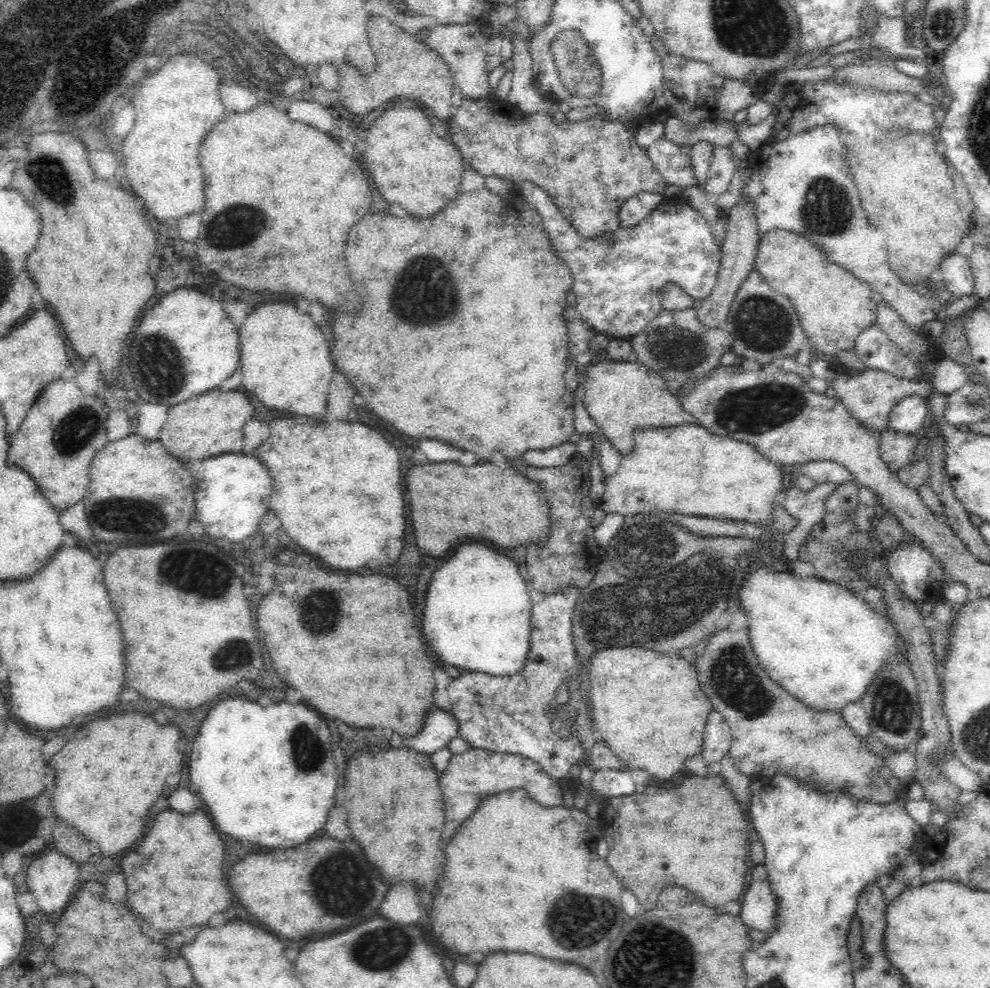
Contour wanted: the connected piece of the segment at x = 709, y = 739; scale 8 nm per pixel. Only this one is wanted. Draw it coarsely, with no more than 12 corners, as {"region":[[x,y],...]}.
{"region":[[724,717],[707,718],[701,750],[705,763],[729,756],[731,732]]}

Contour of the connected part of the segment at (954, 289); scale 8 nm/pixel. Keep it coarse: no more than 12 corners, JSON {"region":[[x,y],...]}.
{"region":[[957,252],[939,264],[939,279],[957,298],[973,294],[969,257]]}

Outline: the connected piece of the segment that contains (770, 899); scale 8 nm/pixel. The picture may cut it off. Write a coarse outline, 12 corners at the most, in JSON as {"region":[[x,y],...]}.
{"region":[[750,864],[740,898],[748,930],[774,934],[779,901],[763,864]]}

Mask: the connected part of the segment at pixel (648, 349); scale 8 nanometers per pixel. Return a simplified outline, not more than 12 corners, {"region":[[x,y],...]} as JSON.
{"region":[[695,305],[664,307],[629,339],[675,395],[733,352]]}

